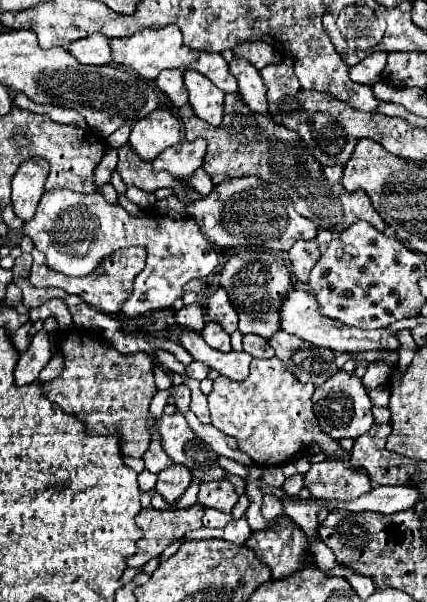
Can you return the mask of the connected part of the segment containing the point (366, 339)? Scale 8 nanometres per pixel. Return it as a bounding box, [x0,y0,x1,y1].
[281,287,399,353]

